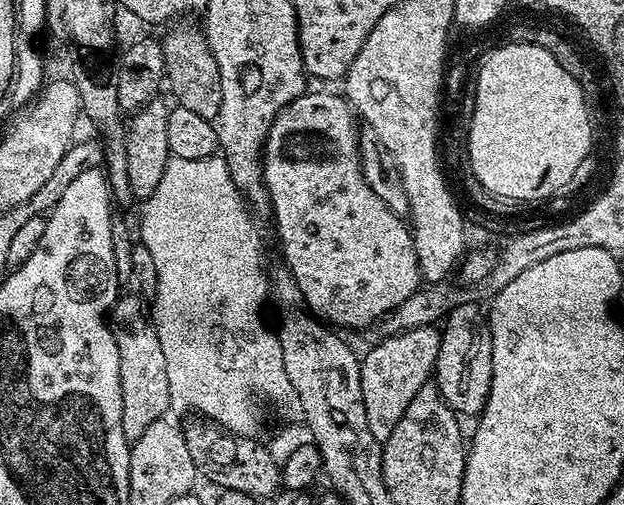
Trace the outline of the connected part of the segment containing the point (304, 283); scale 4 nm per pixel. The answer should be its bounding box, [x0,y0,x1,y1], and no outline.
[263,91,423,331]

